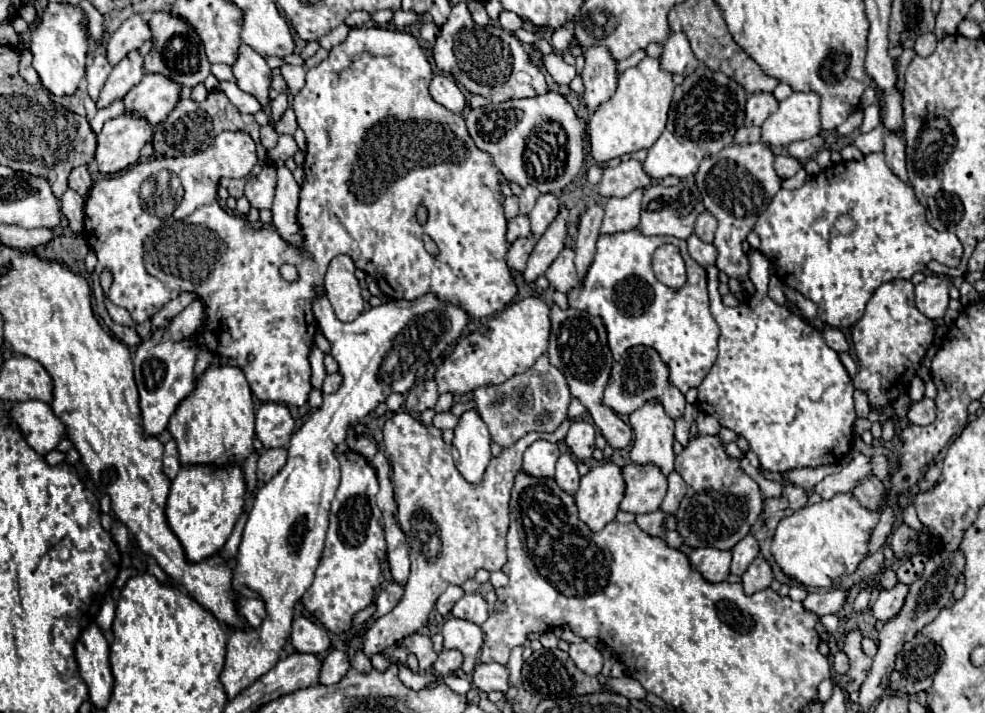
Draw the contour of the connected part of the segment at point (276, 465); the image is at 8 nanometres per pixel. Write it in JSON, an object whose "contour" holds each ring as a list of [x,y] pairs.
{"contour":[[[265,449],[257,461],[257,479],[271,481],[287,463],[287,449]]]}

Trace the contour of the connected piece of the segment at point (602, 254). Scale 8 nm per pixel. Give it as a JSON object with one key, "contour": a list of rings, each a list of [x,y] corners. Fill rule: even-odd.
{"contour":[[[637,229],[617,235],[599,235],[593,263],[589,265],[583,281],[567,293],[567,299],[571,307],[603,317],[609,349],[615,359],[635,345],[651,347],[651,343],[657,341],[659,345],[655,349],[669,367],[669,381],[681,393],[687,393],[691,387],[699,387],[717,359],[717,325],[711,323],[707,275],[705,269],[687,253],[687,243],[683,239],[643,237]],[[663,243],[677,245],[687,263],[689,279],[679,291],[659,283],[653,273],[653,253]]]}

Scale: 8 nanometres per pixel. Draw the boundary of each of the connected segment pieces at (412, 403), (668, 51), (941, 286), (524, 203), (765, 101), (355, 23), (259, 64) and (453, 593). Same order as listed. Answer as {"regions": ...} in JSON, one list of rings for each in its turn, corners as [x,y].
{"regions":[[[[433,379],[429,381],[423,381],[419,385],[415,385],[409,395],[407,395],[407,401],[405,401],[405,409],[411,413],[411,415],[417,415],[417,413],[423,413],[427,409],[433,409],[435,403],[437,403],[437,383]]],[[[671,33],[669,39],[663,43],[661,69],[681,77],[689,77],[697,69],[697,61],[693,61],[689,41],[683,33]]],[[[927,275],[925,281],[921,281],[915,287],[915,301],[917,309],[927,315],[929,319],[941,319],[947,311],[949,303],[949,289],[947,283],[937,275]]],[[[533,185],[525,187],[523,193],[519,195],[519,213],[521,213],[521,215],[527,215],[527,213],[535,207],[535,201],[537,201],[539,195],[541,195],[541,193],[539,193],[537,187],[533,187]]],[[[751,95],[745,103],[745,119],[741,127],[759,127],[773,113],[773,109],[777,109],[773,95]]],[[[354,11],[346,19],[345,24],[350,28],[361,27],[371,20],[371,15],[365,11]]],[[[241,43],[239,53],[237,53],[237,61],[231,65],[231,69],[233,69],[233,75],[237,79],[237,85],[245,93],[251,93],[253,97],[257,97],[257,101],[261,101],[263,107],[267,107],[271,69],[269,69],[265,57],[261,57],[249,45]]],[[[449,585],[449,587],[445,589],[445,593],[437,599],[435,609],[437,609],[441,615],[449,615],[451,607],[453,607],[461,597],[463,597],[463,589],[461,589],[461,587],[455,587],[455,585]]]]}

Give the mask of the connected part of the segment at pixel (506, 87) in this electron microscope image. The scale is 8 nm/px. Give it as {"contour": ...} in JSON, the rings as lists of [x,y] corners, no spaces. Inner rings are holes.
{"contour":[[[467,1],[453,5],[451,15],[435,41],[433,59],[443,73],[453,75],[453,79],[469,93],[481,95],[493,103],[537,97],[547,91],[543,69],[531,61],[521,41],[499,25],[477,25],[467,9]]]}

